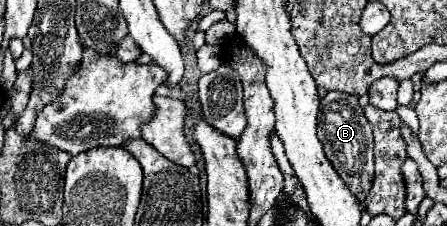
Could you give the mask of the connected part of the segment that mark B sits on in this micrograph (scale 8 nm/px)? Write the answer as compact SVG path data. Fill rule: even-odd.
M330 91L318 109L318 139L324 143L324 153L342 181L348 185L352 195L362 203L372 187L374 177L374 155L372 155L372 129L364 121L362 107L356 95Z

